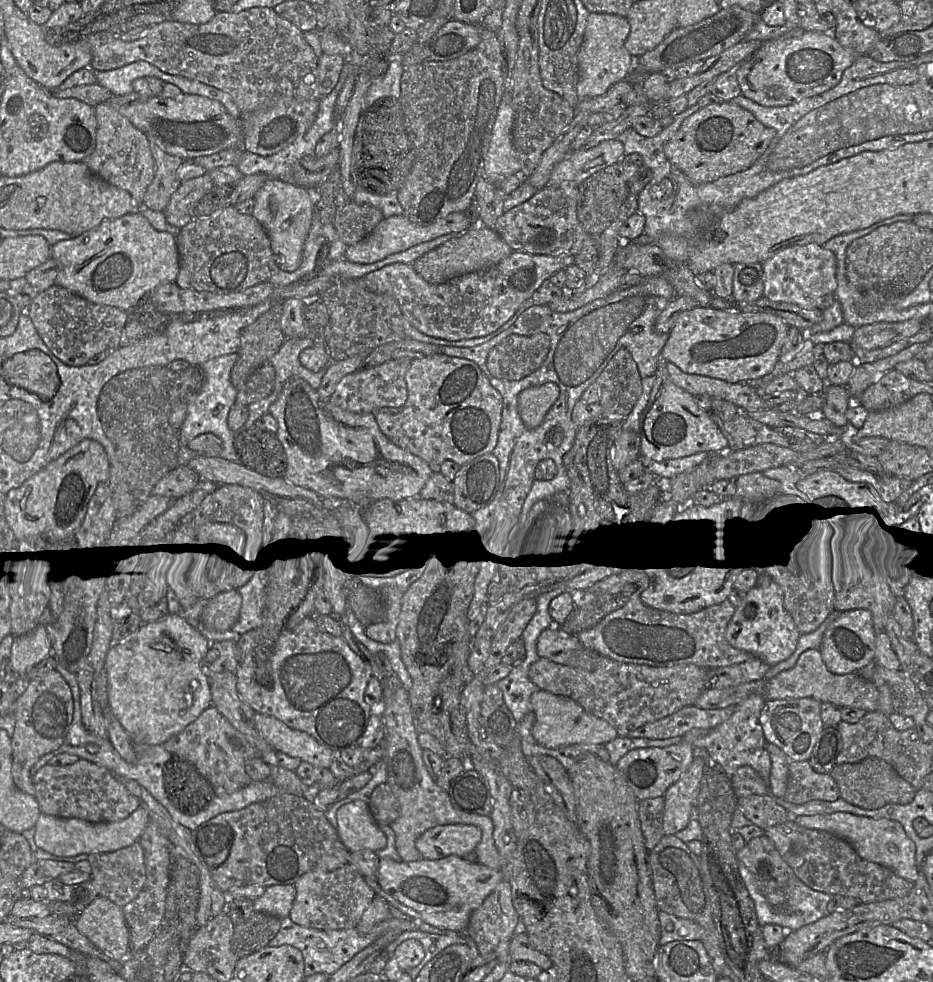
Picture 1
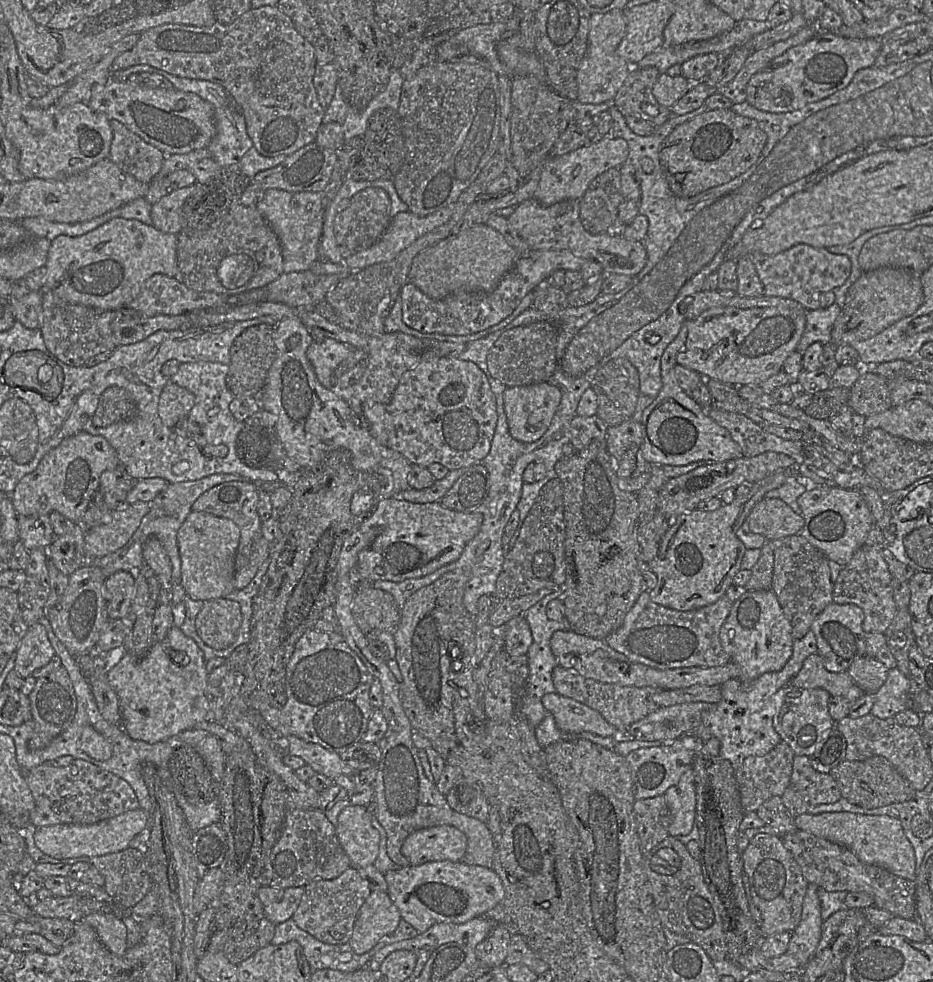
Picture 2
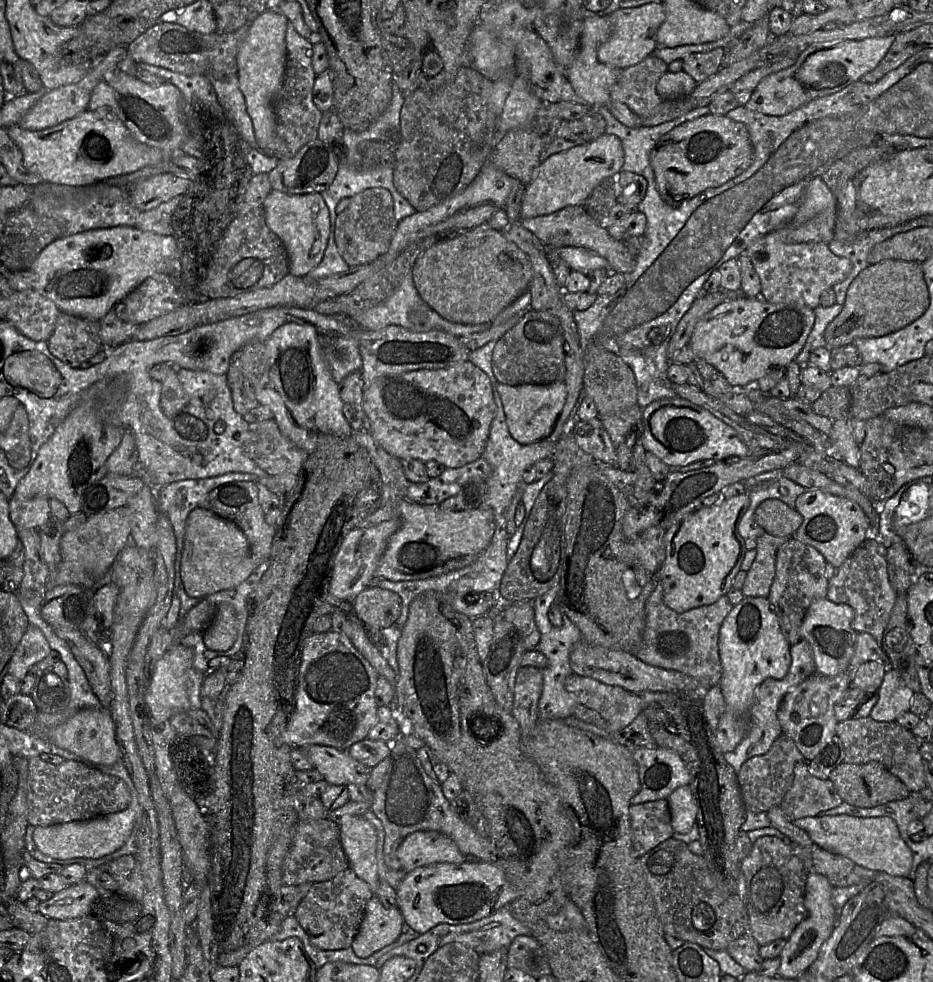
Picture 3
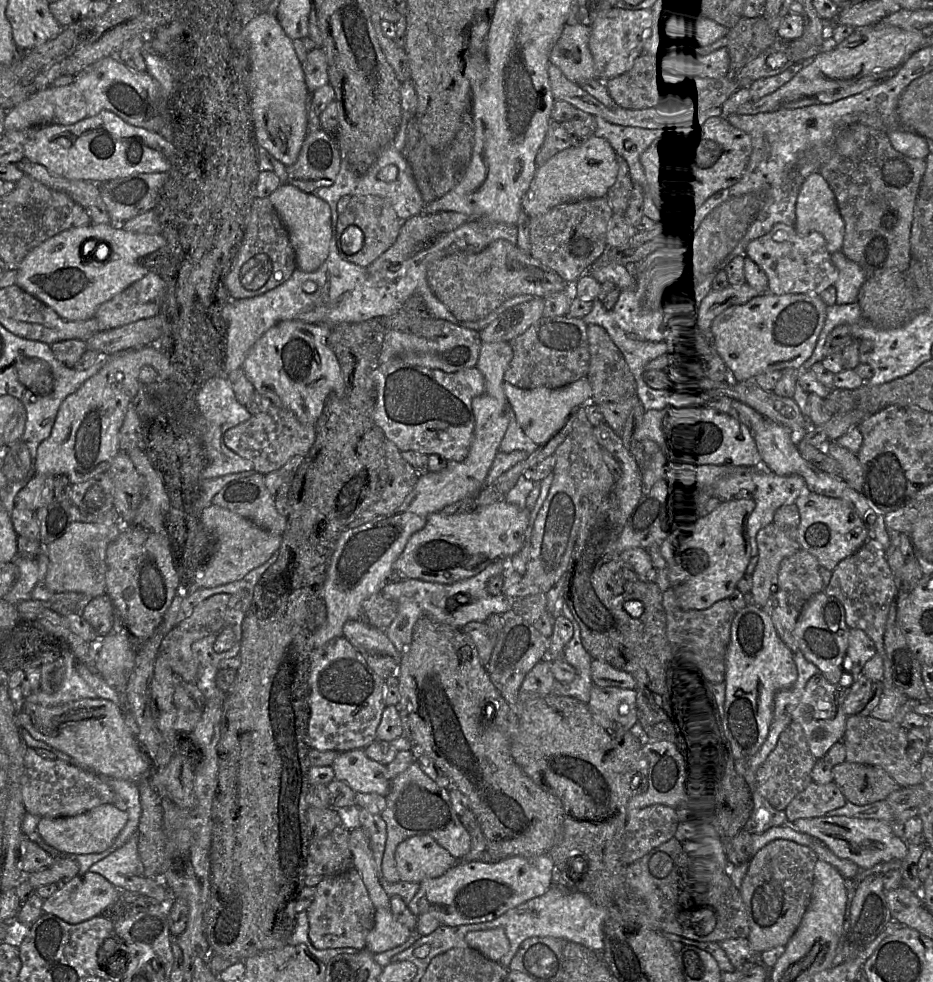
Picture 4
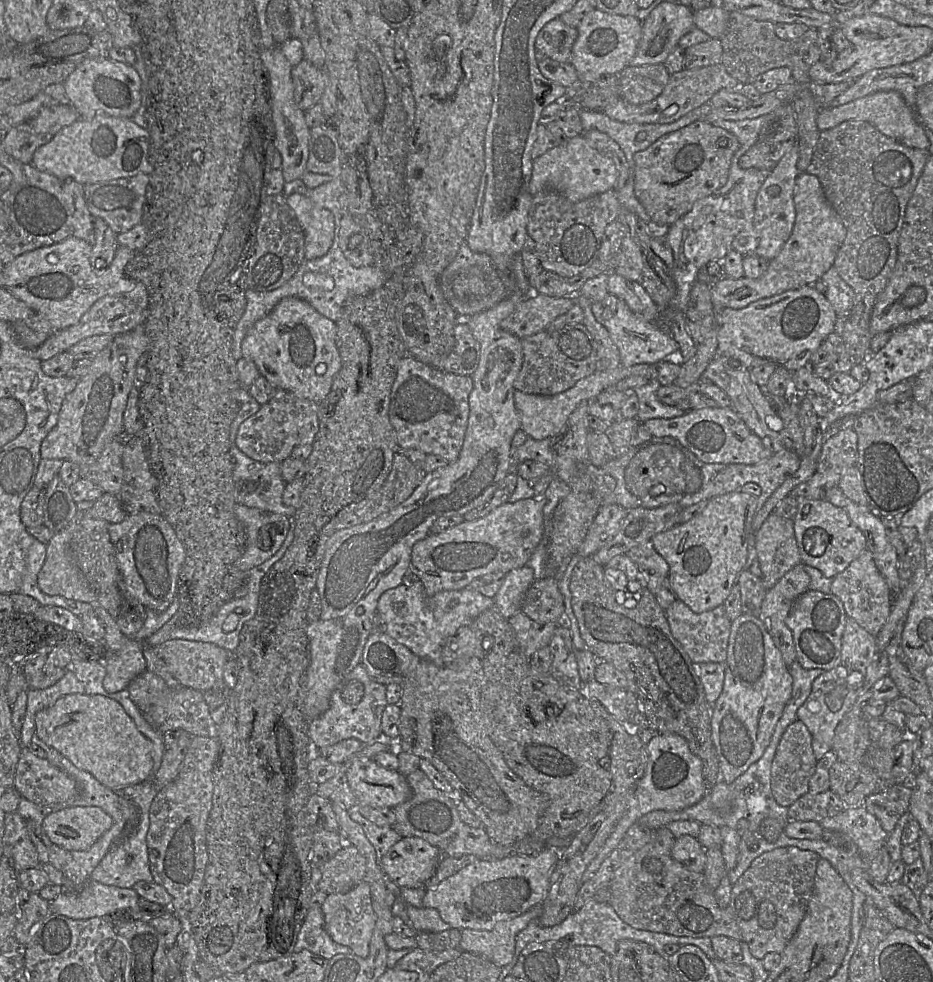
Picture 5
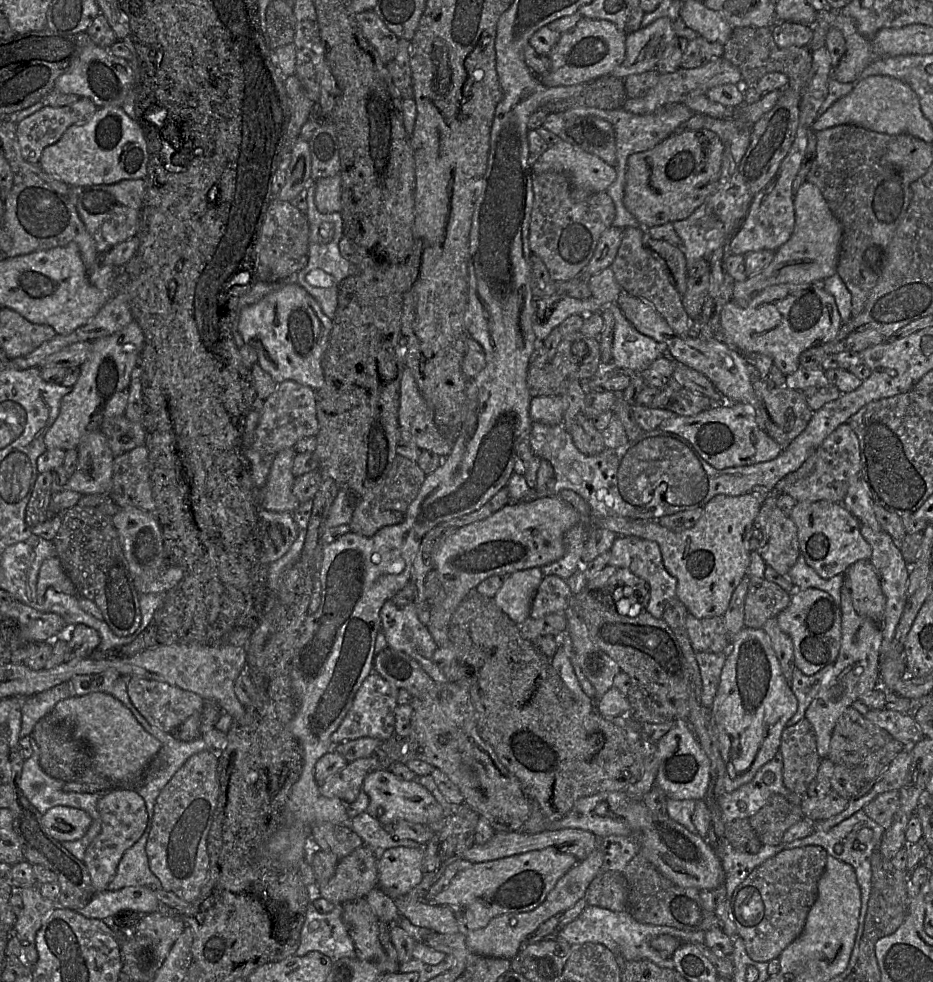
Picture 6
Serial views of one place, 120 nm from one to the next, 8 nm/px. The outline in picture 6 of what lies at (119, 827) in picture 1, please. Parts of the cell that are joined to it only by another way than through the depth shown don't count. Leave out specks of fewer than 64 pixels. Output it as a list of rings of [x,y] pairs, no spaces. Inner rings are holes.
[[[55,806],[42,817],[46,831],[57,841],[75,841],[81,839],[91,825],[91,817],[83,810]]]

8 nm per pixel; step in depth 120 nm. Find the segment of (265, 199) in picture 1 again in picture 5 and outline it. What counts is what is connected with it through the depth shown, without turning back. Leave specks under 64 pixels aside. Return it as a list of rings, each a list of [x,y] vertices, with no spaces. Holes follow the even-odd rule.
[[[299,193],[287,196],[286,202],[303,228],[305,259],[312,260],[325,255],[334,237],[335,222],[332,212]]]

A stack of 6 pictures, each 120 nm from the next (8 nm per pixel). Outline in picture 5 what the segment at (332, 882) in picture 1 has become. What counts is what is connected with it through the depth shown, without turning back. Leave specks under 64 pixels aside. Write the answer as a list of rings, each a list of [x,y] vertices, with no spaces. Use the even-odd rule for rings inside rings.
[[[363,881],[345,893],[328,895],[321,905],[321,910],[324,915],[324,928],[331,939],[340,945],[349,947],[352,954],[361,958],[367,957],[376,925],[370,884]]]

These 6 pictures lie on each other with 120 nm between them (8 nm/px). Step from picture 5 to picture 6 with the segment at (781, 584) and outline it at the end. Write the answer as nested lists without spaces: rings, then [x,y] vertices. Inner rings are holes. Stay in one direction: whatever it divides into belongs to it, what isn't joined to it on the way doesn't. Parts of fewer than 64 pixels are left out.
[[[777,617],[766,621],[763,629],[768,634],[772,647],[779,660],[782,674],[791,686],[792,673],[795,667],[794,646],[791,637],[783,632],[777,622]]]

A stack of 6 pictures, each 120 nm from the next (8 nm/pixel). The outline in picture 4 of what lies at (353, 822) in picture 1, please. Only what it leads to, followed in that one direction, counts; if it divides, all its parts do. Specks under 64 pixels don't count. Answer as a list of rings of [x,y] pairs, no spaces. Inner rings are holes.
[[[363,828],[350,830],[349,847],[352,868],[359,873],[375,909],[389,909],[390,897],[380,884],[369,839]]]

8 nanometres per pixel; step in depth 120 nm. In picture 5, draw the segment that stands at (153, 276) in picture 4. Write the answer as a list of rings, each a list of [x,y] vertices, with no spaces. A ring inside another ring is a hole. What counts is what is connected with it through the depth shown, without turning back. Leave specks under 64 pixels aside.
[[[137,282],[129,291],[104,296],[98,299],[76,324],[51,334],[41,346],[33,350],[33,356],[41,361],[45,361],[61,352],[69,350],[84,338],[100,334],[120,335],[141,328],[147,317],[148,304],[147,289],[140,282]]]

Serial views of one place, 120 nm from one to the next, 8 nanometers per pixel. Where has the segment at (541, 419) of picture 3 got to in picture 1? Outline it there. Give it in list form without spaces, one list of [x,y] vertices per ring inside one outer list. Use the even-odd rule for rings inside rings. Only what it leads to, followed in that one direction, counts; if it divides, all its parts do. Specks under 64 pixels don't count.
[[[554,383],[530,387],[518,396],[521,419],[528,429],[537,428],[559,397],[559,388]]]

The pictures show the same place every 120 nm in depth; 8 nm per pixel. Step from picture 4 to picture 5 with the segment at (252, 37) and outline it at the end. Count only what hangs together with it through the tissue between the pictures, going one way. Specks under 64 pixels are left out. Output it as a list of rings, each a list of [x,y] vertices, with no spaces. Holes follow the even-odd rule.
[[[280,46],[265,49],[261,53],[262,62],[267,70],[272,121],[275,130],[275,146],[281,156],[281,170],[285,182],[301,179],[305,172],[309,155],[310,128],[304,112],[297,106],[294,99],[292,82],[292,66],[283,55]]]

